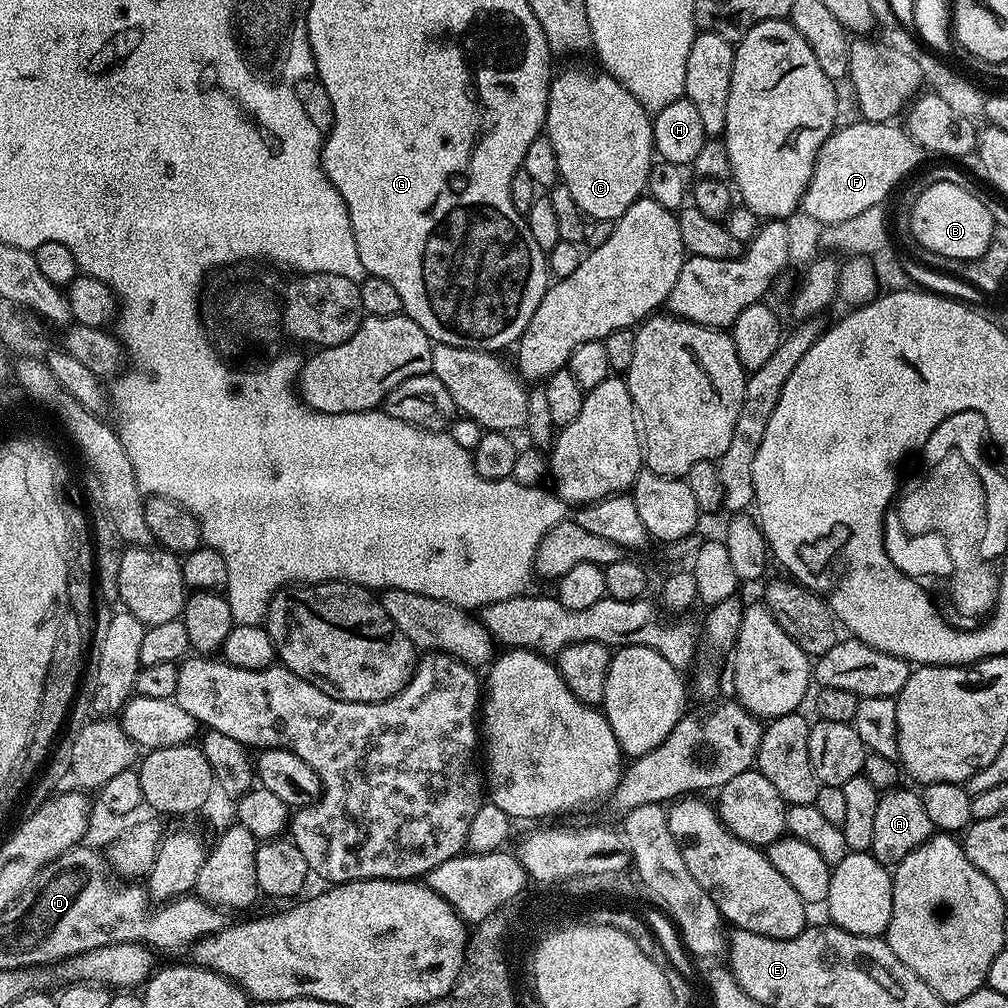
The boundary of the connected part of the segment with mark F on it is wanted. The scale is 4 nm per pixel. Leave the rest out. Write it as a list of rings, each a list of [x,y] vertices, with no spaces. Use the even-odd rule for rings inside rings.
[[[863,118],[857,121],[845,128],[837,127],[826,138],[804,191],[802,211],[822,226],[840,223],[875,204],[883,205],[892,187],[903,176],[911,177],[921,167],[920,159],[925,159],[920,143],[901,125],[899,128],[899,123],[879,124]]]

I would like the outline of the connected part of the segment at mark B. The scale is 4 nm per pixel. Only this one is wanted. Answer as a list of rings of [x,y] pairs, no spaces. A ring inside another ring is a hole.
[[[938,181],[928,189],[918,194],[909,216],[910,228],[915,243],[921,249],[932,251],[934,254],[945,256],[948,259],[972,260],[978,259],[987,252],[996,233],[997,217],[992,217],[992,212],[968,189],[964,184],[955,185],[950,181]]]

